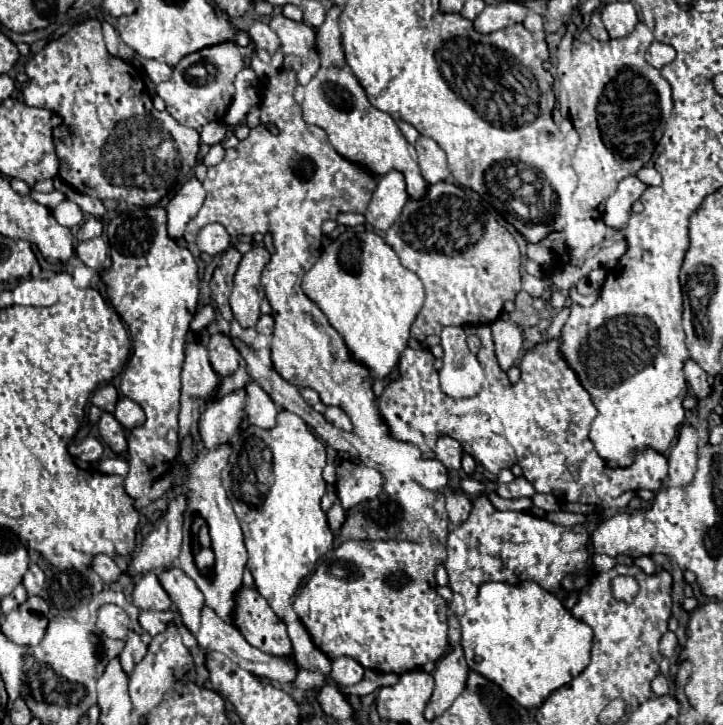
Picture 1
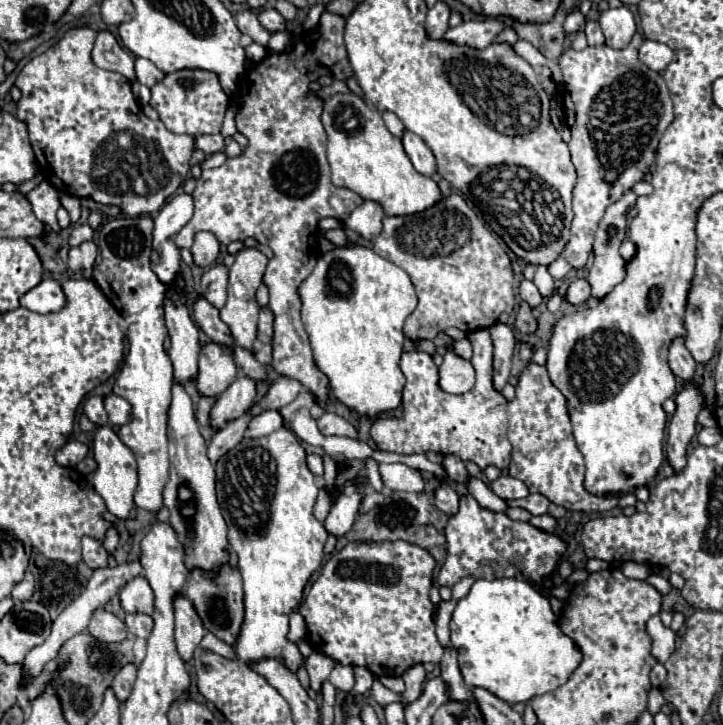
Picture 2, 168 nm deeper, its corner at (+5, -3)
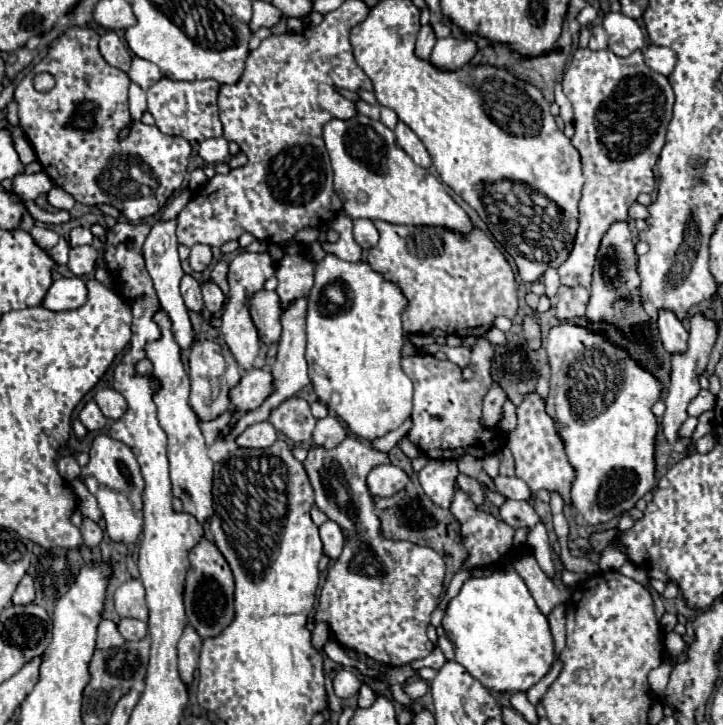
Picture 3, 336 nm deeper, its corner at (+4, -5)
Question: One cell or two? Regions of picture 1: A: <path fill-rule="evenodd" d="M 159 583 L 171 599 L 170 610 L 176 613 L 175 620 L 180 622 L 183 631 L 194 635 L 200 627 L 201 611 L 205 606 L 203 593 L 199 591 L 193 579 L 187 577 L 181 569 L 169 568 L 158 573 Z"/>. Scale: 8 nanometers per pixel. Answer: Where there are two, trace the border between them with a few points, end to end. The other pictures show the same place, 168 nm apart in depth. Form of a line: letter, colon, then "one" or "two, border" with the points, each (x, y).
A: one

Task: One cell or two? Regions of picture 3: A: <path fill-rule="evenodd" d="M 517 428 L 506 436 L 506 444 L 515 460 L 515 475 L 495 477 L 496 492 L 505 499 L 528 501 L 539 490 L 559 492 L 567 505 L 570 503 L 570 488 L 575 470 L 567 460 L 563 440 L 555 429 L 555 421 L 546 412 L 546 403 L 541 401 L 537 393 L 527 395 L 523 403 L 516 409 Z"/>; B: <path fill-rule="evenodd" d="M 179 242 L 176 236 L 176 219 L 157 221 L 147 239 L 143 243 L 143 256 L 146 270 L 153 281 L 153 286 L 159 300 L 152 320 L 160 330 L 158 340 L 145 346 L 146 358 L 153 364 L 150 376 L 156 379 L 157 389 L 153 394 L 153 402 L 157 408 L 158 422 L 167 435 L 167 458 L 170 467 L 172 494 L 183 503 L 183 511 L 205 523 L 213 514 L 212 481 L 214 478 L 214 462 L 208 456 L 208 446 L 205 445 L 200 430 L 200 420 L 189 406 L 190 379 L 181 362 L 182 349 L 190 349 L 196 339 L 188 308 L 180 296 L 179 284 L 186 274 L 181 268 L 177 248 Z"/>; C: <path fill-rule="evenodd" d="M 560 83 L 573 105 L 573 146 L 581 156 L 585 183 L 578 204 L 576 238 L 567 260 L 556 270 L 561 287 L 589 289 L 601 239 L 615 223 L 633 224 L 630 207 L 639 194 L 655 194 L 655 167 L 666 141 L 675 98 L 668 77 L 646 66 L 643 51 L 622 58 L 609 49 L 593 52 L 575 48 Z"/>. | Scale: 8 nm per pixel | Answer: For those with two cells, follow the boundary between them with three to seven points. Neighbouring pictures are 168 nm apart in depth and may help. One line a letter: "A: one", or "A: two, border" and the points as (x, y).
A: two, border (515, 473), (524, 481), (533, 495)
B: two, border (158, 306), (169, 317), (174, 340), (182, 348)
C: one

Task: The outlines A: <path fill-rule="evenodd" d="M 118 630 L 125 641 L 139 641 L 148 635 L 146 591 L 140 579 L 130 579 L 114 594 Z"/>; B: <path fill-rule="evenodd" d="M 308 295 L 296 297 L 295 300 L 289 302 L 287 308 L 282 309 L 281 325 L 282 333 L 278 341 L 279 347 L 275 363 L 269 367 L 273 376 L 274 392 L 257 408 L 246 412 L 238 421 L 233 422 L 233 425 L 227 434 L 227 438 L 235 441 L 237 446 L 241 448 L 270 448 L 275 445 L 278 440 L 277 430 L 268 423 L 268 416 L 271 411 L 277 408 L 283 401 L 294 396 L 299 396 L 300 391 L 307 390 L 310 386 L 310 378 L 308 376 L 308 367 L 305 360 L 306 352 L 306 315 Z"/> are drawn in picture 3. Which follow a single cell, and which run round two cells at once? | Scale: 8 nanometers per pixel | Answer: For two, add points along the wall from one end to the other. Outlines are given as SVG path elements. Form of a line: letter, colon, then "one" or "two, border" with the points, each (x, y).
A: two, border (118, 618), (132, 617), (146, 622)
B: two, border (267, 421), (259, 421), (247, 426), (234, 440)

